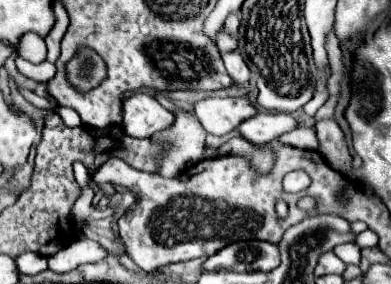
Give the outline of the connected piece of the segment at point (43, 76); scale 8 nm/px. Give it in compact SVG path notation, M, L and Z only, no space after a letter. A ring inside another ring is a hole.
M16 59L16 67L18 67L20 73L24 73L26 77L30 77L34 81L48 83L56 75L56 65L50 63L50 61L42 61L38 65L32 65L26 59Z

